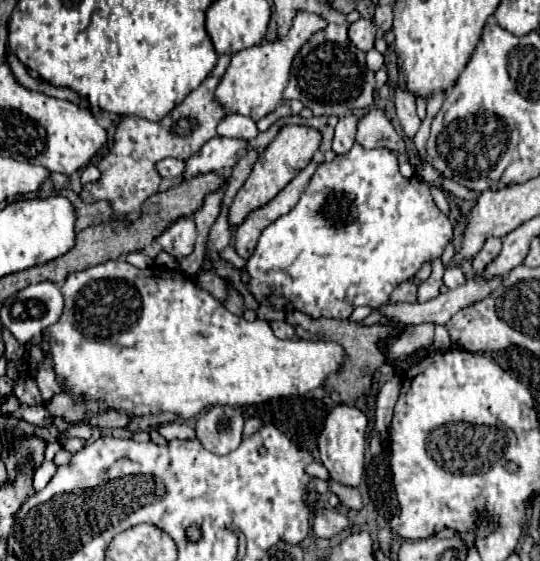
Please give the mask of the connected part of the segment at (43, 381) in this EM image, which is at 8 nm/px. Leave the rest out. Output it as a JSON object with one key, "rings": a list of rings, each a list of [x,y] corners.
{"rings":[[[48,358],[42,360],[42,364],[40,364],[38,372],[34,374],[34,378],[36,378],[36,382],[38,382],[38,388],[40,388],[40,392],[42,392],[44,402],[48,402],[54,394],[60,394],[60,392],[64,390],[64,386],[56,380],[56,374],[54,374],[52,364],[50,364]]]}

